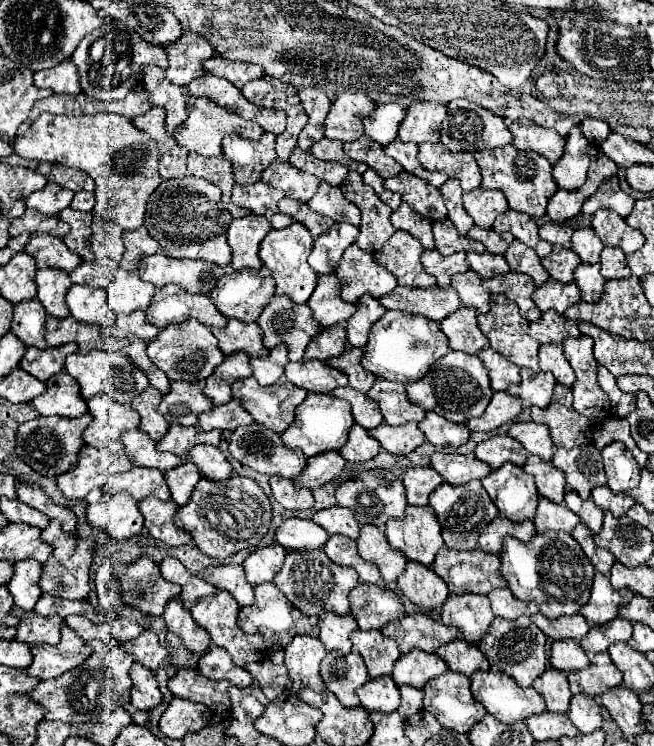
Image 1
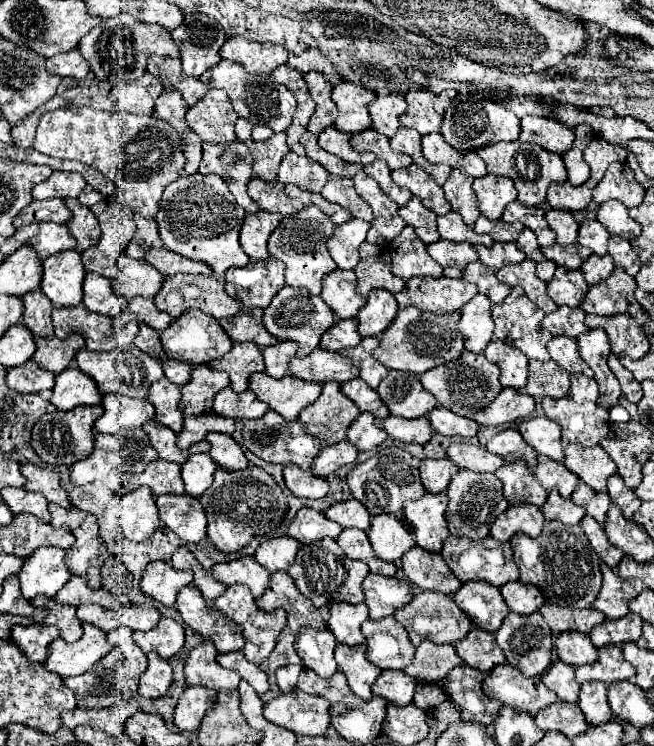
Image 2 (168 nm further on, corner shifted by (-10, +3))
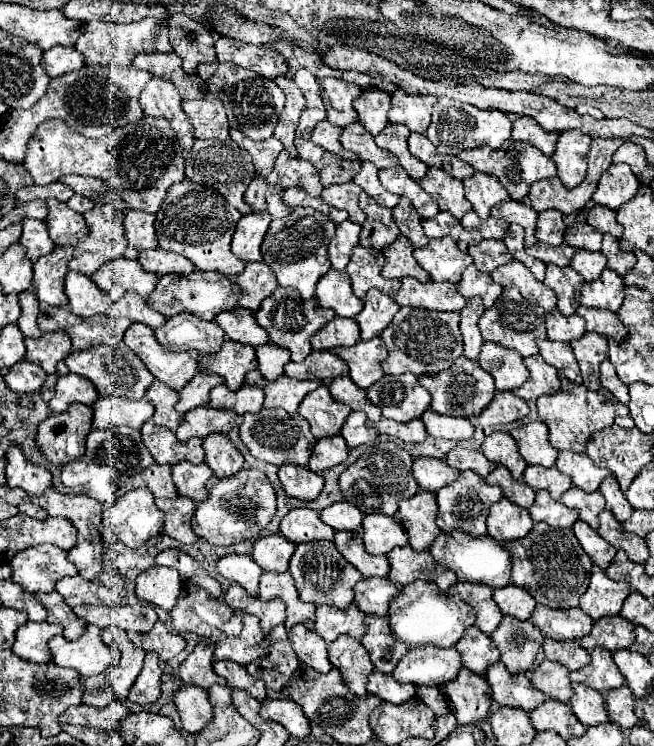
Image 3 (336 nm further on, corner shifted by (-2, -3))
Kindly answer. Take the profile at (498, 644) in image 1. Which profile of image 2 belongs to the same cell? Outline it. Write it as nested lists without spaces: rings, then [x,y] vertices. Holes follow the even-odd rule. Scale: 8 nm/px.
[[[508,613],[502,627],[496,633],[496,643],[500,649],[506,653],[506,659],[510,665],[518,667],[524,677],[538,677],[550,667],[550,653],[552,653],[552,631],[542,619],[540,613],[532,615],[518,615],[518,613]]]

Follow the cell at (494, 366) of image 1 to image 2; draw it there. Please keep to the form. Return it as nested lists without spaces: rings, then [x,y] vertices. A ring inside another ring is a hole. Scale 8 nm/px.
[[[492,339],[484,351],[486,359],[500,367],[500,381],[504,387],[522,389],[528,381],[528,357],[500,339]]]

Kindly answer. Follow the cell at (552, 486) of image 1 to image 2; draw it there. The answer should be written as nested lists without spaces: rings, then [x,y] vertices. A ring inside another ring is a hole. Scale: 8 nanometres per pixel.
[[[538,455],[538,465],[534,469],[534,477],[540,481],[540,485],[546,491],[558,489],[558,493],[562,497],[570,497],[570,493],[574,491],[574,487],[578,483],[578,477],[574,473],[570,473],[564,467],[564,463],[554,461],[546,455]]]

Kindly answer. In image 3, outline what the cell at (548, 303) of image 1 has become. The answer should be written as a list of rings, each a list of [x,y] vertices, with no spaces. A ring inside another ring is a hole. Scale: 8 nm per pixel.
[[[548,265],[544,283],[556,293],[558,297],[558,311],[562,315],[572,315],[580,307],[580,289],[582,289],[582,275],[578,275],[572,267],[556,267]]]

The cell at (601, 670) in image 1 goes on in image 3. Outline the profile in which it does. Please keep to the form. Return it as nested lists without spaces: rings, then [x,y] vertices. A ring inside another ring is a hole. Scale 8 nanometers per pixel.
[[[596,647],[592,651],[592,661],[582,669],[572,671],[570,679],[574,683],[584,683],[584,685],[600,691],[602,695],[608,693],[610,689],[622,687],[626,683],[622,679],[622,673],[618,671],[616,663],[612,661],[612,653],[602,647]]]

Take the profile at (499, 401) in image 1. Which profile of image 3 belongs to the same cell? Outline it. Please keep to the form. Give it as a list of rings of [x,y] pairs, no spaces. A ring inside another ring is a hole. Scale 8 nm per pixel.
[[[496,393],[490,405],[476,417],[470,417],[468,421],[474,427],[492,427],[498,423],[512,423],[528,415],[528,405],[524,399],[518,399],[512,393]]]

